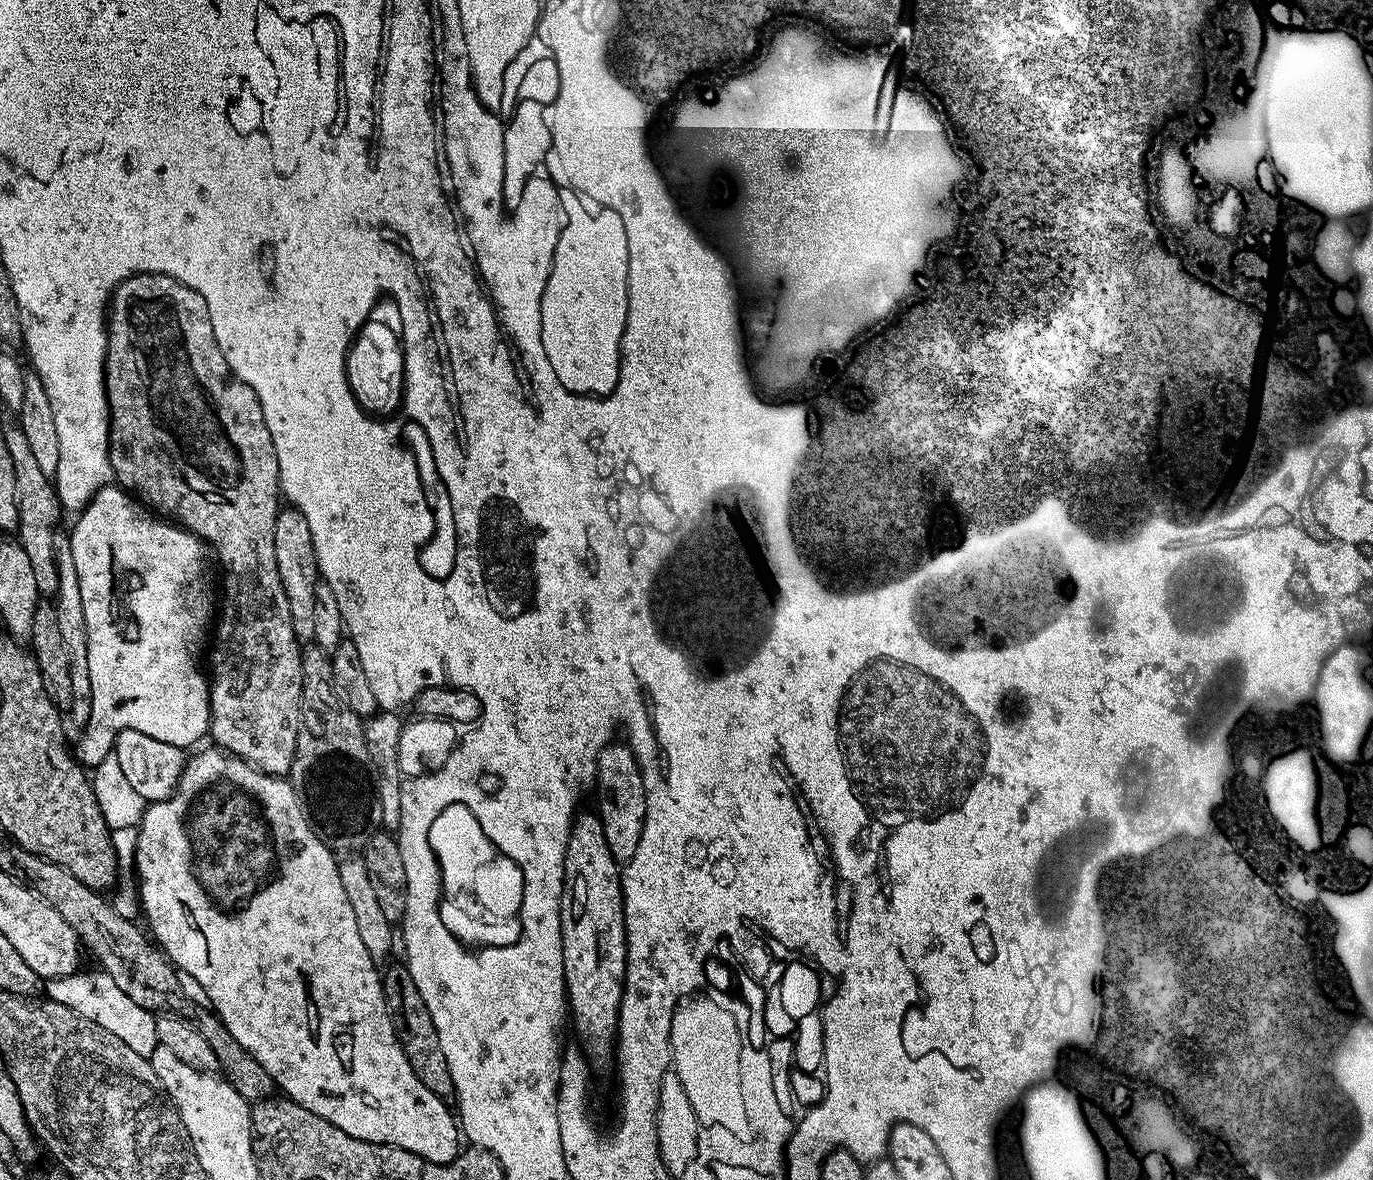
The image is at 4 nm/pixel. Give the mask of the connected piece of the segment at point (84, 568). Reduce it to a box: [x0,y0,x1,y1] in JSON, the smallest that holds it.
[70,486,214,770]

